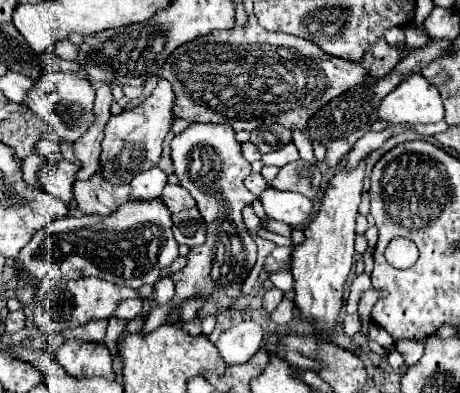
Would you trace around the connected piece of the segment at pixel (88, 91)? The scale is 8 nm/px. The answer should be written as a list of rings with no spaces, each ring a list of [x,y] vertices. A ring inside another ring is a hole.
[[[52,73],[52,75],[44,75],[42,79],[36,81],[36,85],[28,91],[24,105],[28,109],[32,109],[52,131],[56,131],[56,135],[62,141],[74,143],[94,123],[94,113],[92,113],[94,91],[92,89],[94,87],[88,81],[78,79],[72,73]]]

